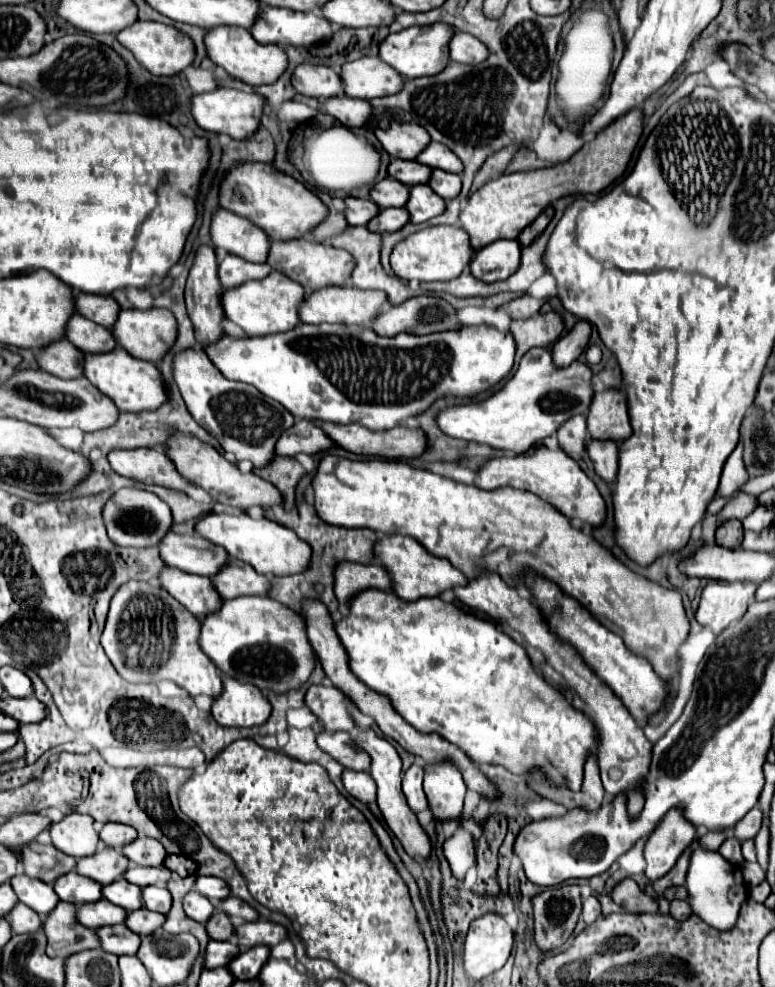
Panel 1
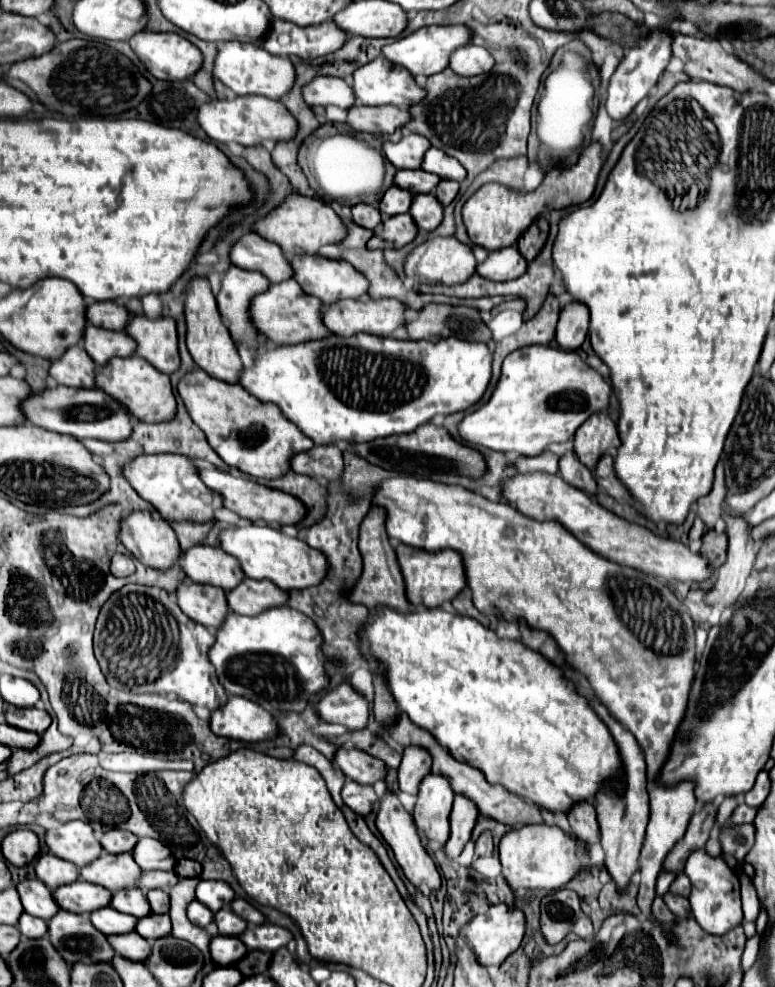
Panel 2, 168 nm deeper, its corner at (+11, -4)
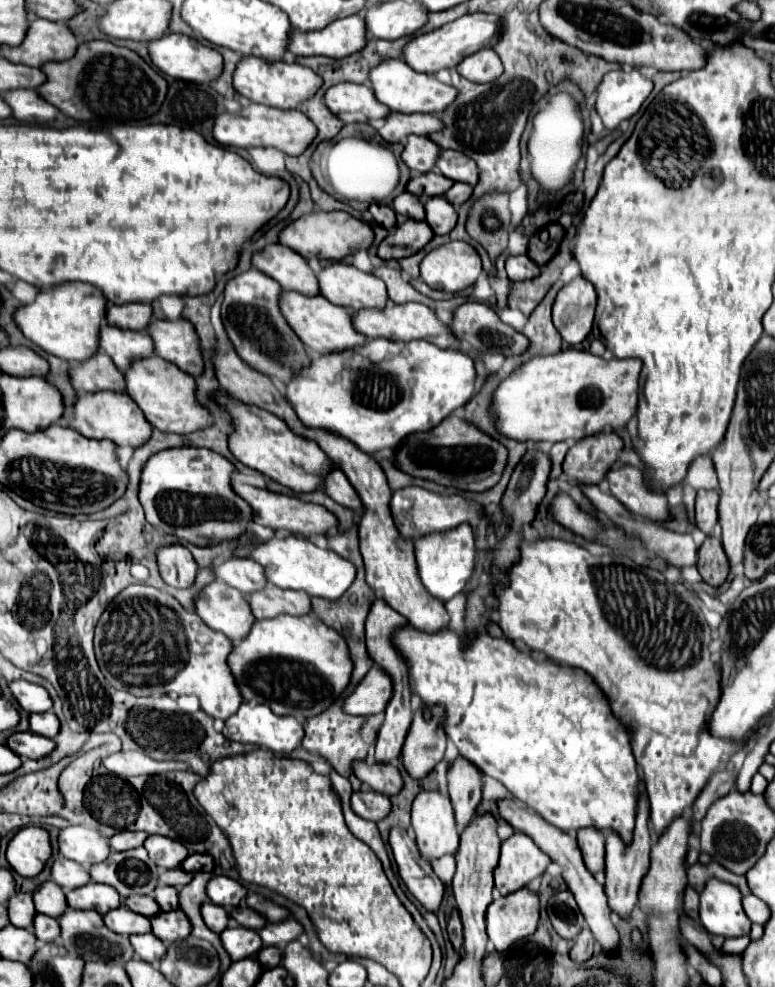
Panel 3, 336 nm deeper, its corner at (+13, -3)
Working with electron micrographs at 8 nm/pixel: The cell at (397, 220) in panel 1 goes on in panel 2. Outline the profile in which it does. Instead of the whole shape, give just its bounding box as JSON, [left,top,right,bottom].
[368,213,418,249]

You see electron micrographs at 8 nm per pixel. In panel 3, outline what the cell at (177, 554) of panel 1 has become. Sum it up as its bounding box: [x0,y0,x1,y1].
[212,556,266,596]

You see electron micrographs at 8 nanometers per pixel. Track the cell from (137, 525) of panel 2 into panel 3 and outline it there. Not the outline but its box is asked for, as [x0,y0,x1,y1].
[156,542,198,588]

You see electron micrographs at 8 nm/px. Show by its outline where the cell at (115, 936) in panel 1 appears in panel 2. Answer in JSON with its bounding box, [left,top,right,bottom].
[110,933,150,961]

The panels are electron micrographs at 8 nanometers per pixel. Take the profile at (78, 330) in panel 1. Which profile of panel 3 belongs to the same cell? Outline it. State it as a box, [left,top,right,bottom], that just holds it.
[100,326,152,372]

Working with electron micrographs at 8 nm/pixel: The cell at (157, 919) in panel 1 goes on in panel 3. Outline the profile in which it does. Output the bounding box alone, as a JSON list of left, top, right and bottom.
[150,910,188,942]

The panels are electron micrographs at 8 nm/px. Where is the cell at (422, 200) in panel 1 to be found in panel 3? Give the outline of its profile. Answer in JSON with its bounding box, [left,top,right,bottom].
[424,196,456,234]

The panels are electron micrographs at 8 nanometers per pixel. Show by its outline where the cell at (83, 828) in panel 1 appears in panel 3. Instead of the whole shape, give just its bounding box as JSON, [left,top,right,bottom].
[58,824,108,866]

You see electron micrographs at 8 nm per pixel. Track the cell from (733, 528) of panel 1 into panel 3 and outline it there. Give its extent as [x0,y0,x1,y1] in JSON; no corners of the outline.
[696,536,730,588]

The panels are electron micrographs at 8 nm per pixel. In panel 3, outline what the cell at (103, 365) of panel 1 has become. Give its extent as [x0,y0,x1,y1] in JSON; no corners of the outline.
[122,356,210,434]

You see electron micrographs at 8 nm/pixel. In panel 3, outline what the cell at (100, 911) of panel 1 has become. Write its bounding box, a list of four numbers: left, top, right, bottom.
[104,906,150,936]

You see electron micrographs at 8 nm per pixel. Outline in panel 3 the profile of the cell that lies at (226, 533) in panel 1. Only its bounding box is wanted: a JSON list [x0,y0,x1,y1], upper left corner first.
[250,534,356,600]

